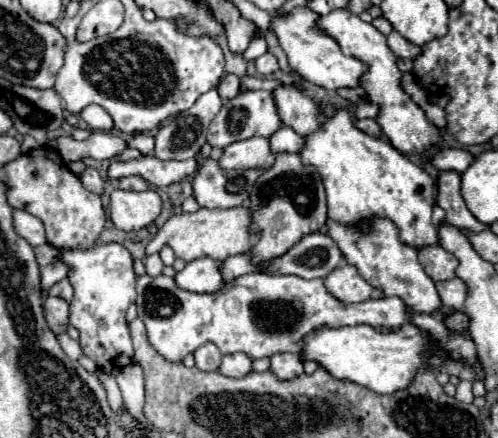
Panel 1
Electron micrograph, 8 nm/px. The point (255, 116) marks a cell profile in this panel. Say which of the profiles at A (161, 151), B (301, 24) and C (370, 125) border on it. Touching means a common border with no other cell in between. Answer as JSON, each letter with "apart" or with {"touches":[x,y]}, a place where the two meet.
{"A":{"touches":[211,121]},"B":"apart","C":"apart"}

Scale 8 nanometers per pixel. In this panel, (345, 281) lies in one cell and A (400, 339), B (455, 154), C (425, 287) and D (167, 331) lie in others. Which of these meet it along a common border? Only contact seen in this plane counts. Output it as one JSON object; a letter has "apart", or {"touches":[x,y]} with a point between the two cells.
{"A":"apart","B":"apart","C":{"touches":[359,273]},"D":{"touches":[339,299]}}

